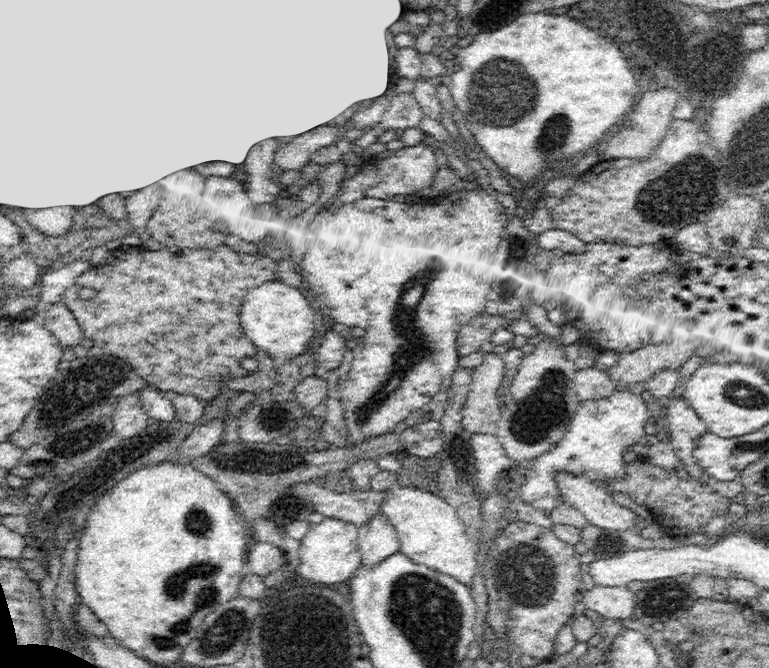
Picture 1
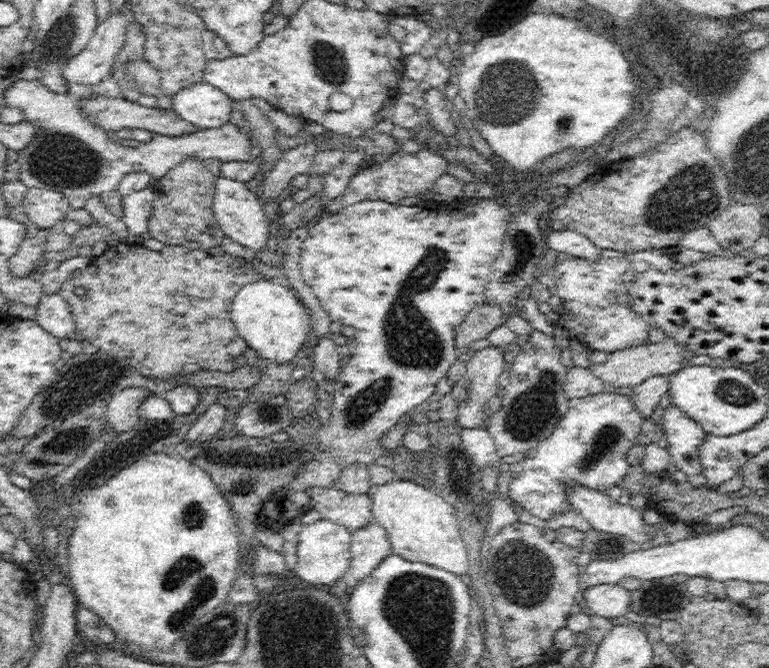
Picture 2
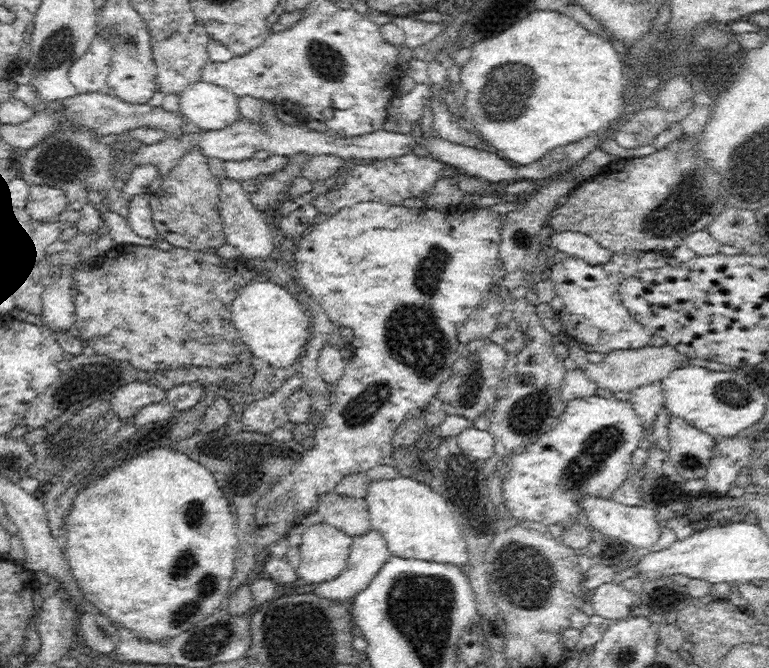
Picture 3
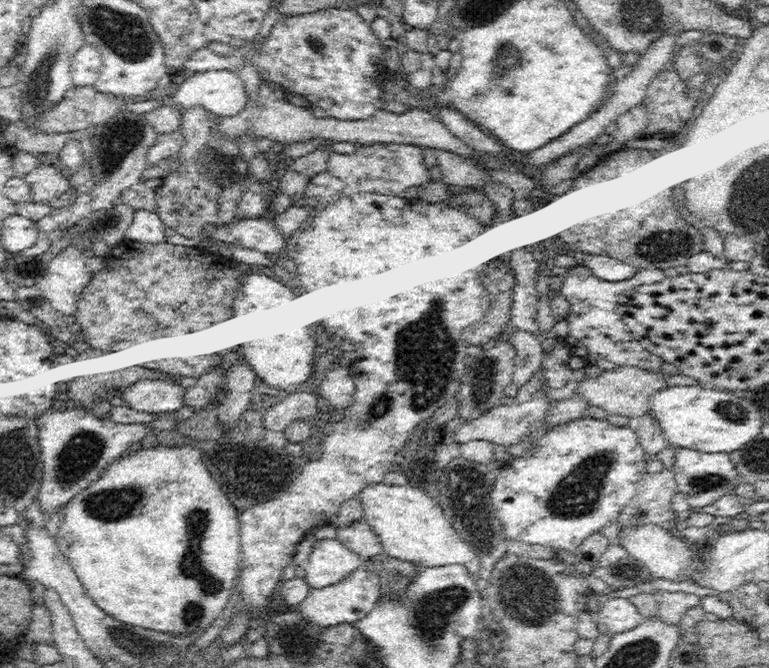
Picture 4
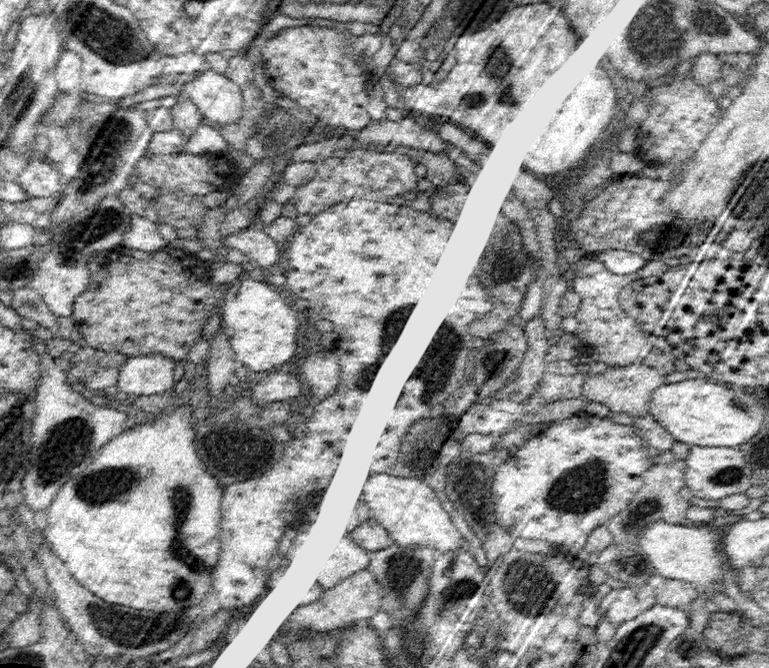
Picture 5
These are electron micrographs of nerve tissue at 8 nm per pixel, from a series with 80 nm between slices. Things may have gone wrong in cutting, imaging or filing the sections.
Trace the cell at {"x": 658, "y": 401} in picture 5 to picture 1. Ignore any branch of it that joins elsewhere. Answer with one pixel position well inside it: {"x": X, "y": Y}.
{"x": 734, "y": 400}

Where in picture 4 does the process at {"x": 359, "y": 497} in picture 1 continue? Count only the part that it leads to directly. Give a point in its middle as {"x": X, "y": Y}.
{"x": 362, "y": 539}

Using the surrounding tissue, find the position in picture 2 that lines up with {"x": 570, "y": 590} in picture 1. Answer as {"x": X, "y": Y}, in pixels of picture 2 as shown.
{"x": 564, "y": 588}

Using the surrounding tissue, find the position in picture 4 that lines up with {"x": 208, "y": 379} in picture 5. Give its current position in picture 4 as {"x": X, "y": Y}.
{"x": 226, "y": 398}

